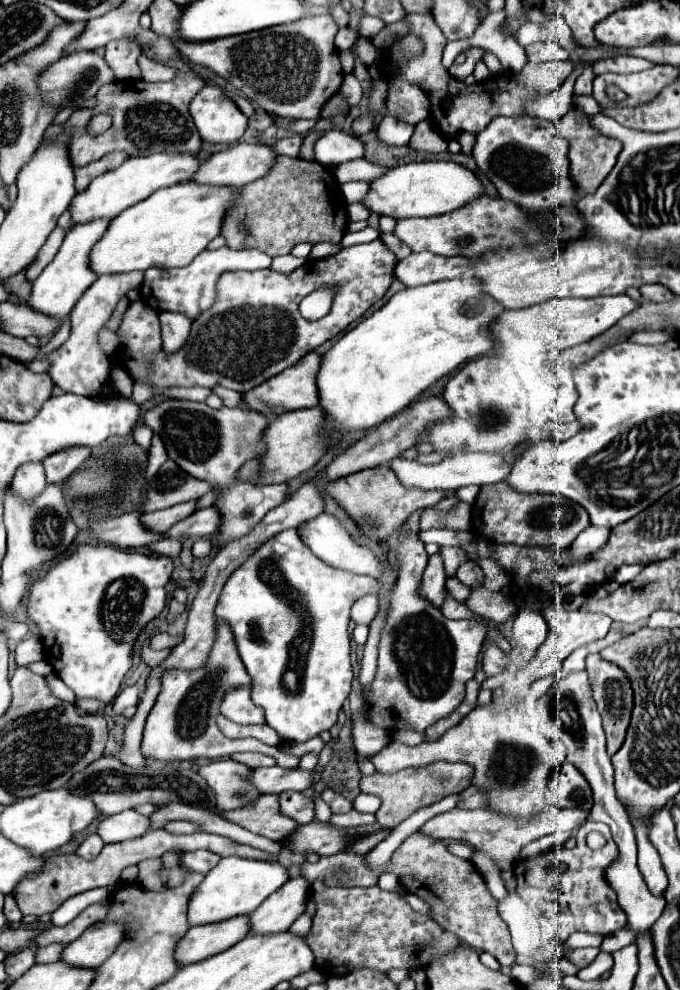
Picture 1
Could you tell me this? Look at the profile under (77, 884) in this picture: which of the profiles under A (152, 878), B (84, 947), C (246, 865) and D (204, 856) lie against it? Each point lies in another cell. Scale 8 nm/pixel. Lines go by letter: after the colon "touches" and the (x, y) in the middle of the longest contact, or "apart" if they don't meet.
A: touches (148, 860)
B: apart
C: touches (249, 857)
D: touches (202, 849)

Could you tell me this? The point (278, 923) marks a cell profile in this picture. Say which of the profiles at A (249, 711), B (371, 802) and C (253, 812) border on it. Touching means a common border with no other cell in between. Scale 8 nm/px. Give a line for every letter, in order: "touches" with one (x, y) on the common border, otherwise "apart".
A: apart
B: apart
C: apart

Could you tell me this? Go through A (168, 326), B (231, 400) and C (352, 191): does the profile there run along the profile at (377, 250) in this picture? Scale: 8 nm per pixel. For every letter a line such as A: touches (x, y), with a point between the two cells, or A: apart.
A: touches (161, 336)
B: touches (228, 388)
C: apart

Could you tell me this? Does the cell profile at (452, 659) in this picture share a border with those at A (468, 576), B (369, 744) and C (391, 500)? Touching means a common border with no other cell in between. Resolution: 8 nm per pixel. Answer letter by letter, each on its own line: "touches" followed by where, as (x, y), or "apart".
A: apart
B: touches (374, 724)
C: touches (393, 532)

